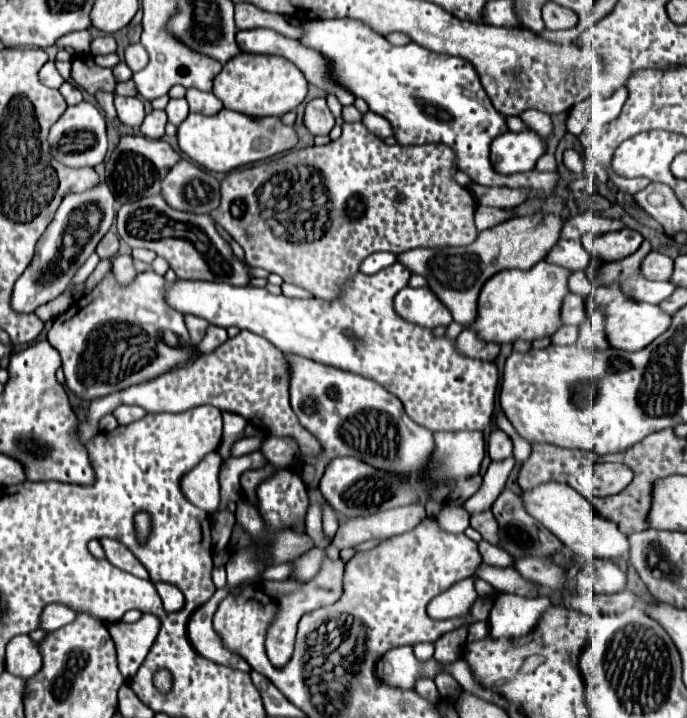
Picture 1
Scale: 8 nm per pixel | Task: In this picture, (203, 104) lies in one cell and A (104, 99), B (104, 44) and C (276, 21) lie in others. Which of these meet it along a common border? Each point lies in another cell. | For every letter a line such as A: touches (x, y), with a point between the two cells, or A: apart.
A: apart
B: apart
C: apart

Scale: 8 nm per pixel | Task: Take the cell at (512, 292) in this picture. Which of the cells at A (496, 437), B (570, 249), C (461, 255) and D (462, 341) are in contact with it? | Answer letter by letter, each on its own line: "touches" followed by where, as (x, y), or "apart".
A: apart
B: touches (558, 265)
C: touches (492, 276)
D: touches (480, 338)

